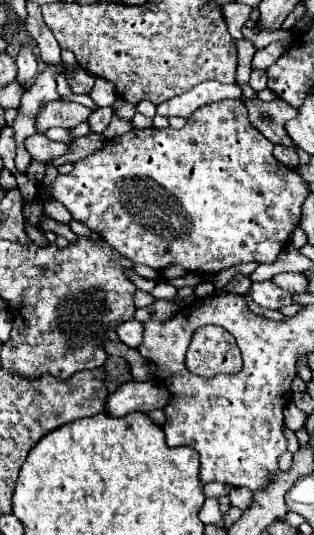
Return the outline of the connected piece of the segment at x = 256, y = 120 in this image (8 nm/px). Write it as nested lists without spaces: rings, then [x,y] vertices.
[[[254,98],[254,100],[244,100],[244,104],[248,108],[248,118],[252,126],[258,132],[262,132],[272,144],[280,144],[286,148],[294,146],[294,142],[284,130],[284,124],[298,116],[296,108],[292,108],[288,102],[280,98],[274,98],[270,102],[262,102]]]

